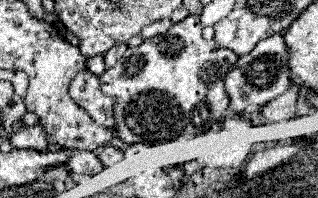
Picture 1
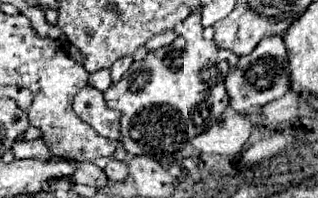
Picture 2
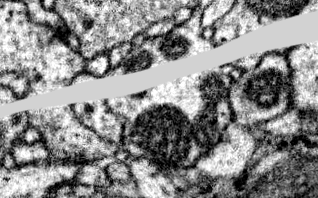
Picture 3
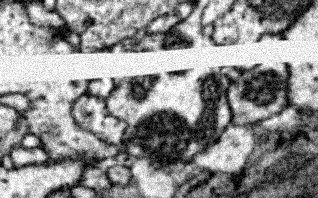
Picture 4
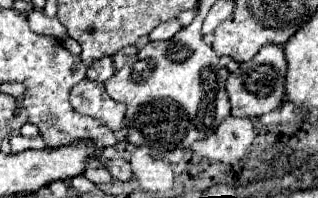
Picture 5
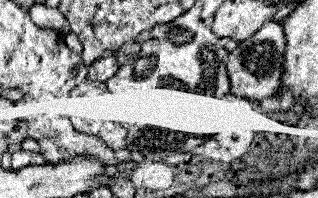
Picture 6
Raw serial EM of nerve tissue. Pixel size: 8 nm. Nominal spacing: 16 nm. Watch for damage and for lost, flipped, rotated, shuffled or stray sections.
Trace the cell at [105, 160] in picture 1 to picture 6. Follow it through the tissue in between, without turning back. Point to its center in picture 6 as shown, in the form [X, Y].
[120, 186]

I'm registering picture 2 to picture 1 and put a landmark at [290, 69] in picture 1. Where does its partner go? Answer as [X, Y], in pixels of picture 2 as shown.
[291, 71]

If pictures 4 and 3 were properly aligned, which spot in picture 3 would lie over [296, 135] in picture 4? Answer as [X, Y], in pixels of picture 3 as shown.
[298, 140]

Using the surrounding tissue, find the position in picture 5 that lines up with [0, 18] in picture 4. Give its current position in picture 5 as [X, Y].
[0, 25]

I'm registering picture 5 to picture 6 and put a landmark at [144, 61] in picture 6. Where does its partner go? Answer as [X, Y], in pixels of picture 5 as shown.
[143, 63]

